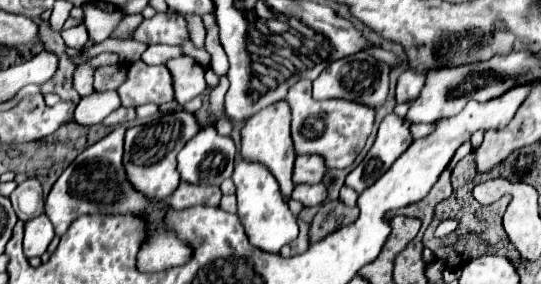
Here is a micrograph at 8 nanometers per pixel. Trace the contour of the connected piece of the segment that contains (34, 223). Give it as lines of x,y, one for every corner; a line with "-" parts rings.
46,214
24,224
24,254
26,258
42,256
54,238
54,228

